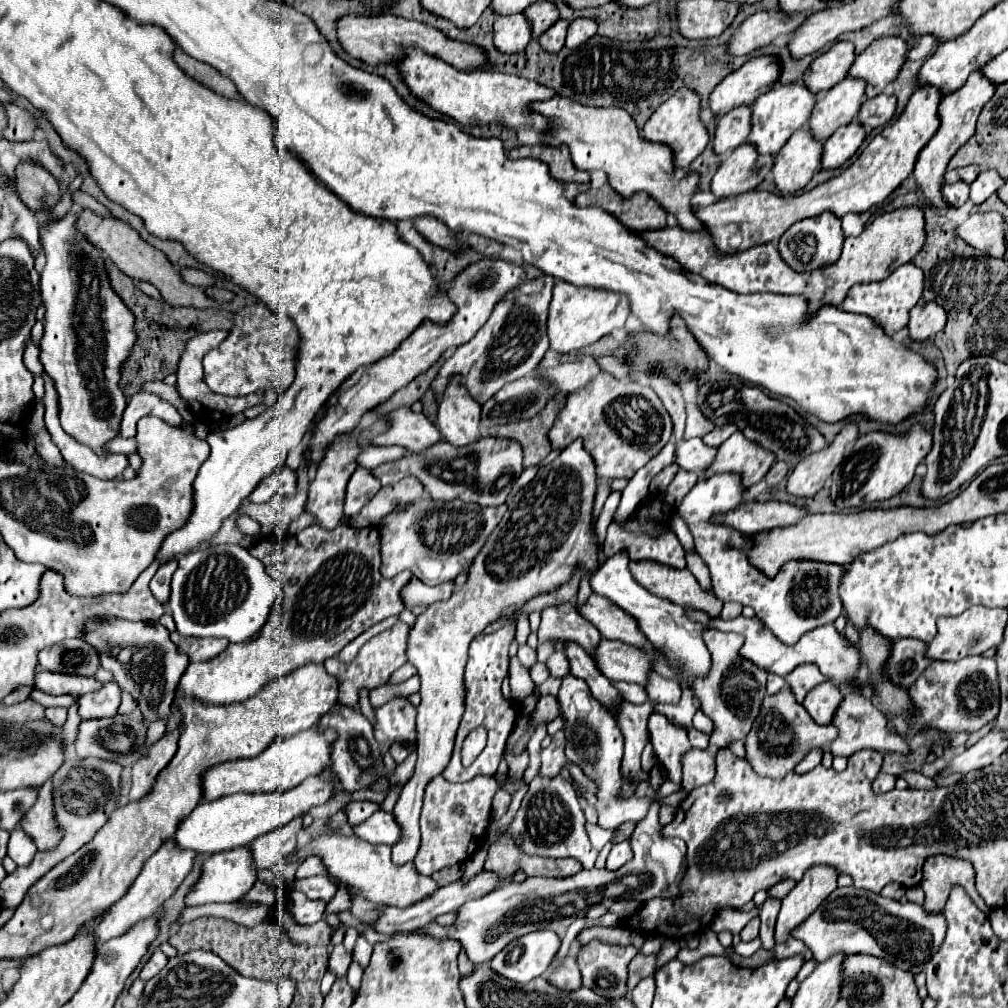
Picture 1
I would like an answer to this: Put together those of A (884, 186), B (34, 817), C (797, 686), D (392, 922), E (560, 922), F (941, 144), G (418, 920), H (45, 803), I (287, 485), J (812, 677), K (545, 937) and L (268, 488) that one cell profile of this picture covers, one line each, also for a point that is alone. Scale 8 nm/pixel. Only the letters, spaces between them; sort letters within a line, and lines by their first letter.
A
B H
C J
D G
E
F
I L
K

